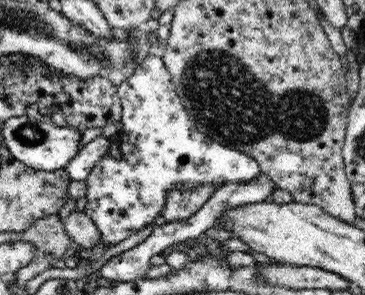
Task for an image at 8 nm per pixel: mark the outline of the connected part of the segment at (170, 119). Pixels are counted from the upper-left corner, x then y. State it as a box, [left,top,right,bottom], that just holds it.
[83,52,262,248]

